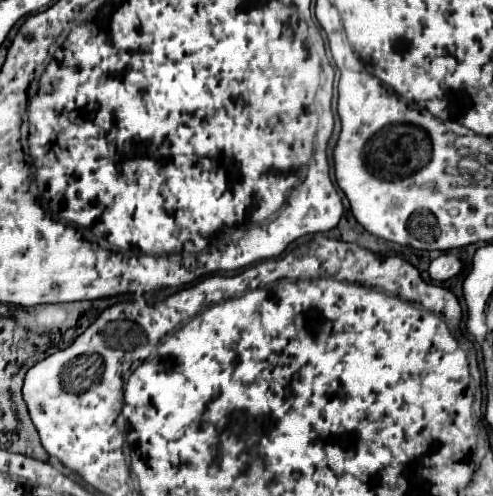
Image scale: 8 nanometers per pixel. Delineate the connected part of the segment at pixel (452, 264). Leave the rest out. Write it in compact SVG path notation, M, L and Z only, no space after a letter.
M442 255L430 263L430 277L436 281L446 281L462 271L462 261L454 255Z

